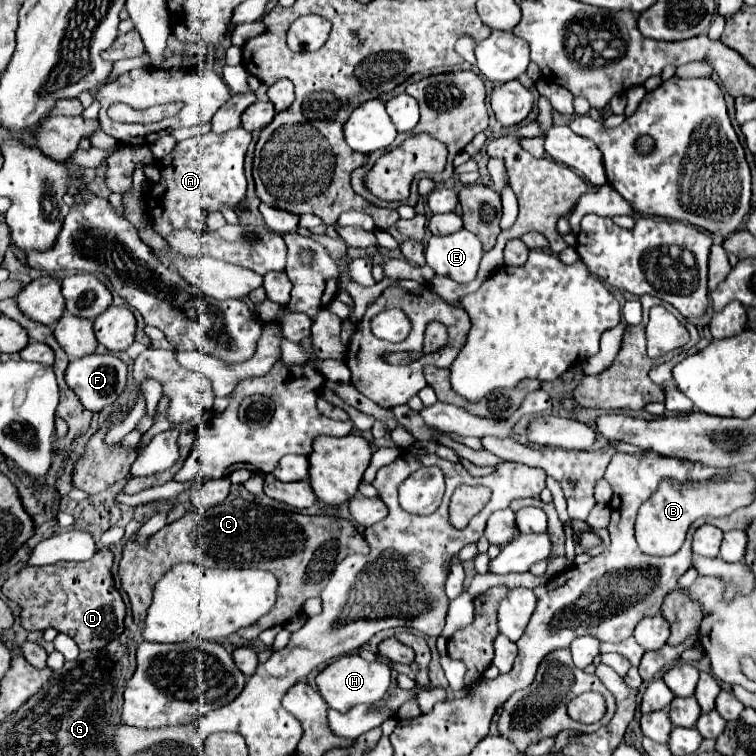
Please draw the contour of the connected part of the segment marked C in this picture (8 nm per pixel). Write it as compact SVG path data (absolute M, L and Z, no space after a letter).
M243 498L225 500L207 512L187 512L183 518L155 532L145 544L137 542L137 532L123 546L119 574L129 594L135 622L143 622L151 606L153 586L177 562L197 562L207 568L265 568L279 578L277 604L259 618L259 622L239 630L239 636L257 640L267 628L287 624L303 614L303 604L321 594L333 566L347 554L367 554L367 540L355 530L353 522L339 516L305 516L301 512L285 512Z

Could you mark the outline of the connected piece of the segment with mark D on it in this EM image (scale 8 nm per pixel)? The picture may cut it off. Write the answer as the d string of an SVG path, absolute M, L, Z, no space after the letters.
M109 548L97 550L95 556L87 562L61 562L43 568L25 566L21 572L11 576L3 584L3 594L21 608L21 626L25 630L33 632L33 630L55 628L63 634L69 634L77 642L79 650L99 650L105 648L111 640L119 638L119 634L125 630L123 626L125 604L121 594L115 588L111 566L113 566L113 552Z

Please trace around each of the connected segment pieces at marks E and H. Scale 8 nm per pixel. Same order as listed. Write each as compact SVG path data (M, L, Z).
M465 228L449 236L431 236L425 248L427 266L431 266L435 274L459 284L471 282L477 276L481 256L481 242Z
M349 654L325 666L317 674L315 682L317 682L319 694L329 704L329 708L343 712L357 704L371 704L371 702L381 700L383 694L387 694L387 690L391 688L391 668L381 662L367 662L359 654Z

